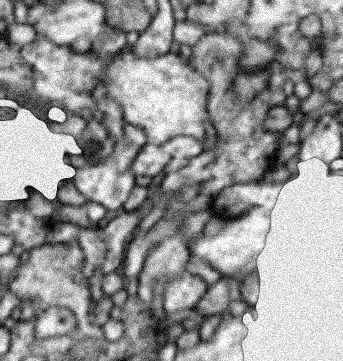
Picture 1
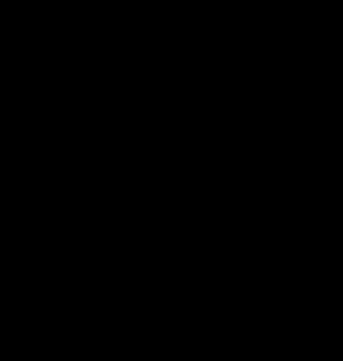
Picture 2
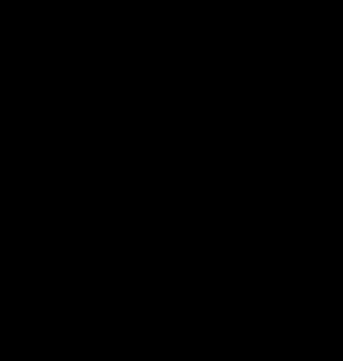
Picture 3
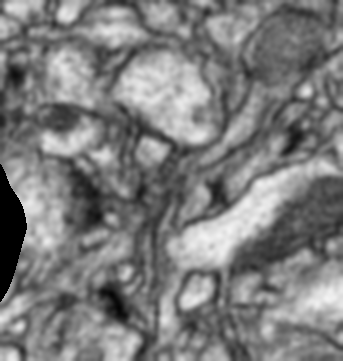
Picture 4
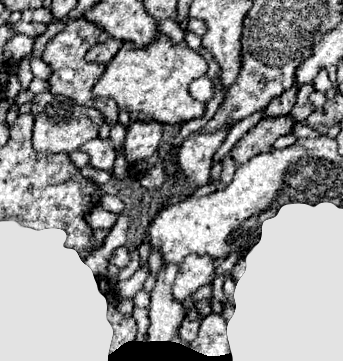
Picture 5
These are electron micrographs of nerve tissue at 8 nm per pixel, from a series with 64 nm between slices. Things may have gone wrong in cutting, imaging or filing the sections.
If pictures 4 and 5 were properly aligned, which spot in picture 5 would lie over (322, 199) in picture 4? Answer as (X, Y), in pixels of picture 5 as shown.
(326, 183)

